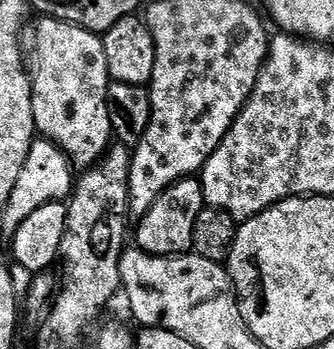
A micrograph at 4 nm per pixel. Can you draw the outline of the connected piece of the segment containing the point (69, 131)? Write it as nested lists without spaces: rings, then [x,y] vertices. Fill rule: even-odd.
[[[53,16],[37,19],[36,24],[36,61],[31,61],[32,101],[34,118],[38,122],[38,132],[53,144],[59,144],[68,154],[77,169],[92,167],[113,143],[108,109],[108,85],[110,77],[106,66],[104,41],[97,33],[86,30],[77,24],[62,22]]]

